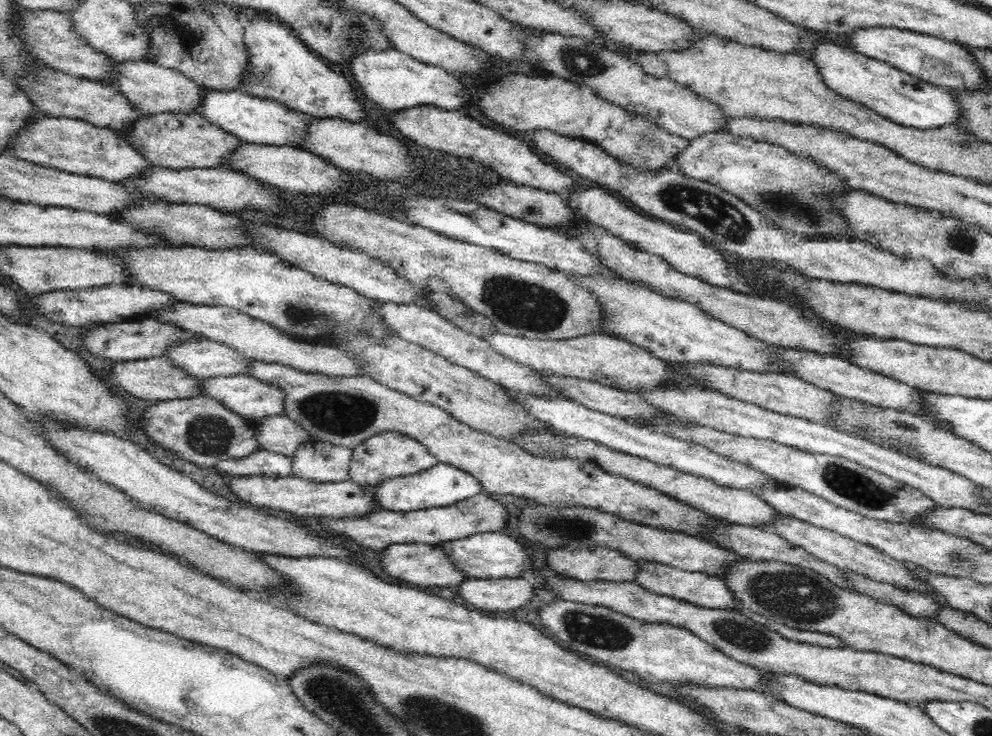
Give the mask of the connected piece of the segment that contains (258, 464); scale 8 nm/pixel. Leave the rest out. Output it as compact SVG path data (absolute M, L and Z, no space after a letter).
M258 448L240 458L223 458L213 464L219 474L286 478L292 473L293 458Z

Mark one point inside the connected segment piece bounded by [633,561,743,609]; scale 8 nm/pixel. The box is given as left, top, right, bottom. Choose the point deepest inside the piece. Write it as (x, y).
(703, 589)

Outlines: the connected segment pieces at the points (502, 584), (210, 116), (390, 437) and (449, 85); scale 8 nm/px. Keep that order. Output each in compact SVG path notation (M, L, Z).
M504 577L497 579L462 579L451 590L462 598L464 604L471 604L482 610L514 610L532 597L534 583L525 577Z
M204 88L201 103L197 106L197 113L210 124L216 124L224 132L237 136L239 140L292 148L298 148L301 136L304 135L305 124L309 122L308 114L288 109L284 104L278 104L274 100L262 100L246 95L237 89L226 92Z
M384 432L363 440L352 449L349 478L354 483L375 485L394 477L413 475L432 468L439 460L428 452L428 449L412 436L404 436L400 432Z
M393 47L380 52L360 52L346 60L343 65L348 72L353 73L352 78L356 80L356 86L362 88L364 97L392 111L422 106L424 103L455 111L462 106L468 106L468 102L472 100L466 88L462 90L458 80L454 80L452 74L446 74L444 68L416 62L414 58Z

